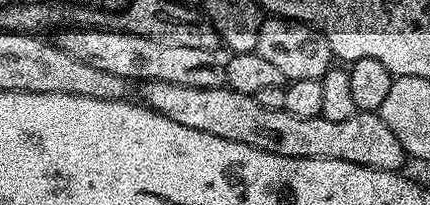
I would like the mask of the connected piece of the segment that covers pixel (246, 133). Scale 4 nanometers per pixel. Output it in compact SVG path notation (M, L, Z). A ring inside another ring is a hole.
M149 81L139 83L137 89L142 106L169 117L169 121L177 121L177 125L201 129L201 133L213 133L213 137L225 137L225 141L253 145L269 153L302 159L353 161L353 165L382 171L399 171L405 160L401 141L393 137L393 129L385 125L378 113L361 111L349 117L349 121L325 121L322 117L306 119L293 117L284 110L265 109L253 95L237 93L225 85L193 89L189 85L172 85L169 81Z

